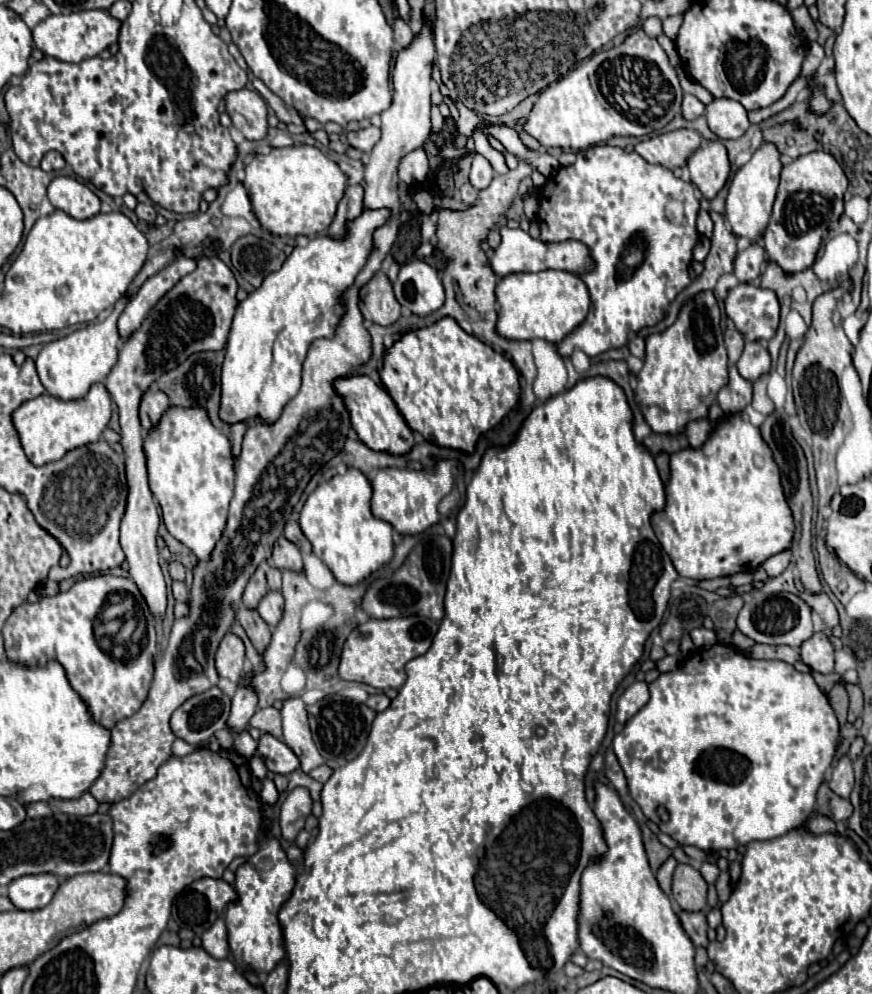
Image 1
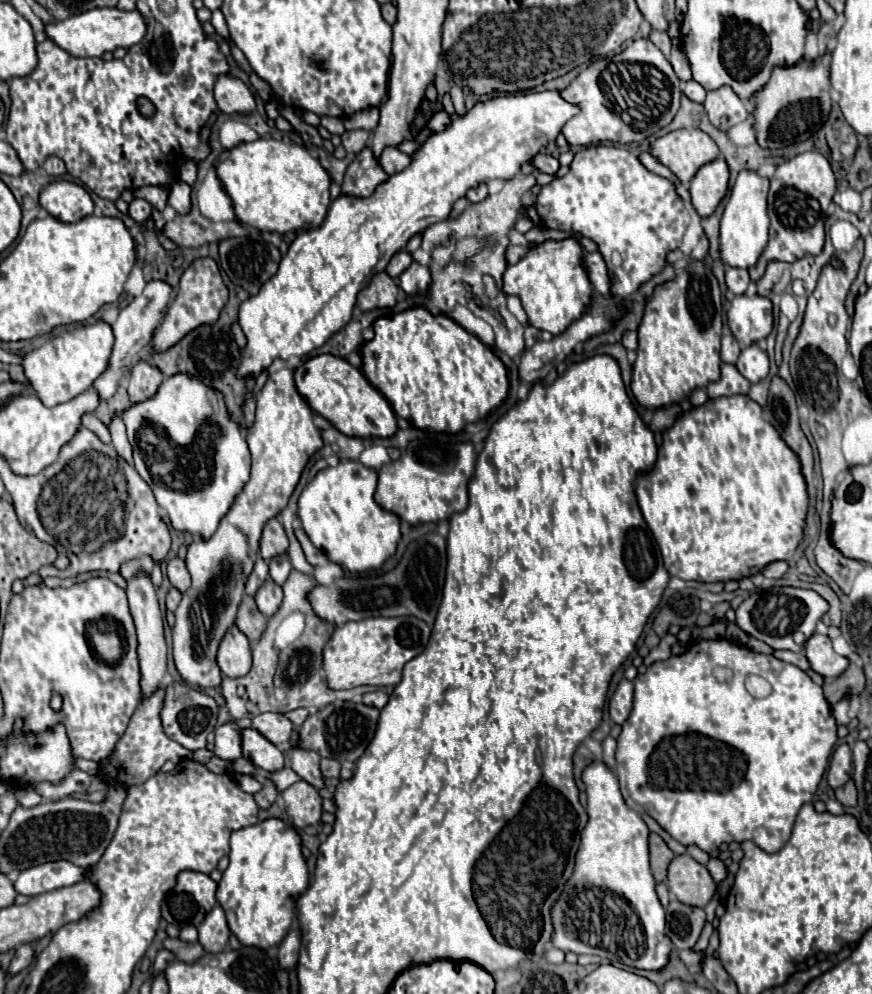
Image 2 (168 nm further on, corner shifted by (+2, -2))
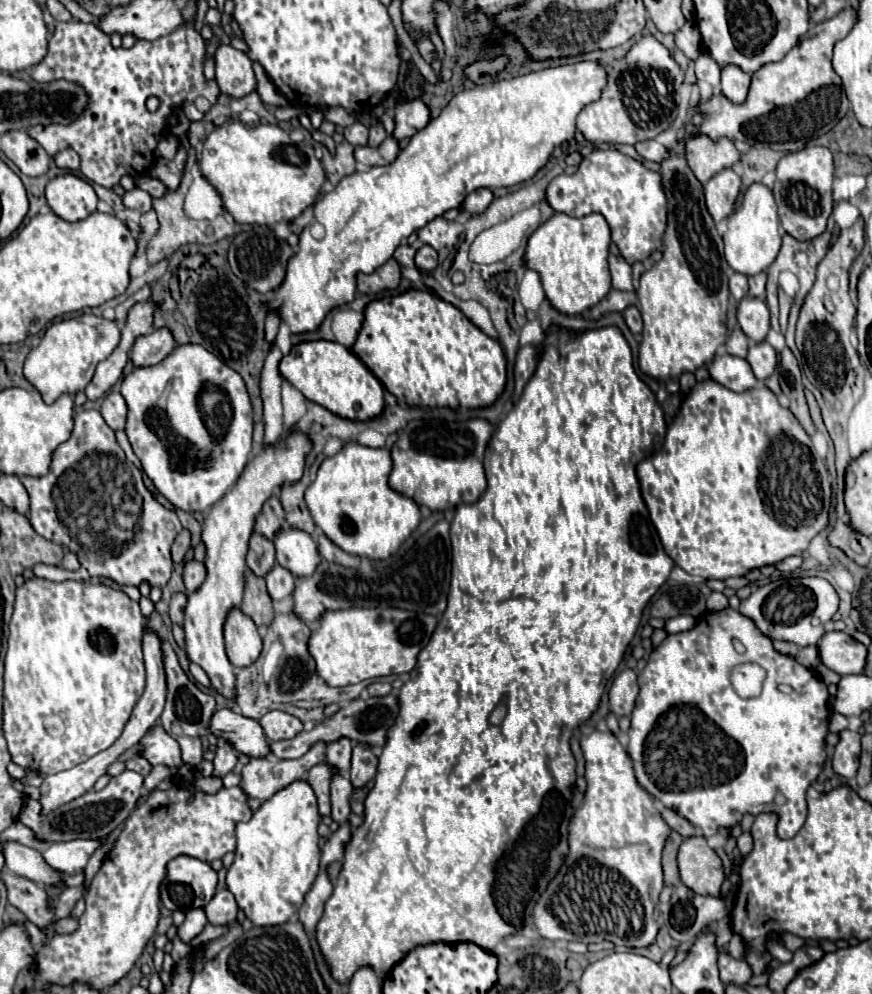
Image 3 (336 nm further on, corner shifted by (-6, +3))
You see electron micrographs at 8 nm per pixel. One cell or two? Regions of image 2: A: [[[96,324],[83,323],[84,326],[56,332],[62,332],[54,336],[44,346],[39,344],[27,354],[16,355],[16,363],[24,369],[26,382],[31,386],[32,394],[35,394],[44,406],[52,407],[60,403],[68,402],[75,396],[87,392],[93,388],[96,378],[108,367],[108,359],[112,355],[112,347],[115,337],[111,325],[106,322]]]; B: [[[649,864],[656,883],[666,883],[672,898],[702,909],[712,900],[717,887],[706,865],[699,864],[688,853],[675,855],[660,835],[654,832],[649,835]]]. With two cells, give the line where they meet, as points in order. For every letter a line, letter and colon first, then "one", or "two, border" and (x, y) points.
A: one
B: two, border (674, 854), (667, 865), (665, 882)

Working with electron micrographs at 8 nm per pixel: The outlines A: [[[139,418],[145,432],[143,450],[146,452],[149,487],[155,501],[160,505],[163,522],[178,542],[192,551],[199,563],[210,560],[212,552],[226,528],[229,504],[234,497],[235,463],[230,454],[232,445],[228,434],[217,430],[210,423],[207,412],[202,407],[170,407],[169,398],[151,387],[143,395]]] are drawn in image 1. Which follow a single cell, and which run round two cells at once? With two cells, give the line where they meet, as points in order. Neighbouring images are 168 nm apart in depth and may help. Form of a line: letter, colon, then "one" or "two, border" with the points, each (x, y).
A: two, border (171, 407), (158, 420), (158, 423), (145, 433)

